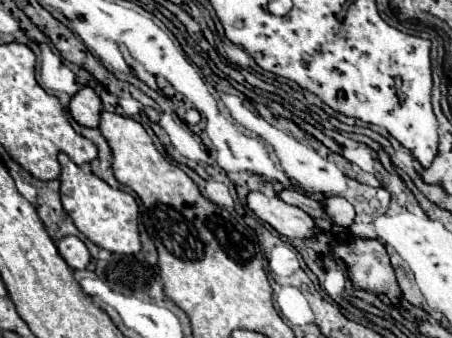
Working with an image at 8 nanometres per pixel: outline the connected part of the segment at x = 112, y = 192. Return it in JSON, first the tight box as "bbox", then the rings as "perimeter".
{"bbox":[59,154,141,254],"perimeter":[[[59,154],[59,164],[61,164],[61,202],[65,212],[73,218],[75,226],[97,246],[115,252],[115,254],[137,254],[141,250],[141,238],[139,238],[139,228],[137,228],[137,216],[139,216],[139,206],[137,200],[119,190],[111,188],[105,180],[97,178],[93,172],[85,174],[81,168],[67,156]]]}

